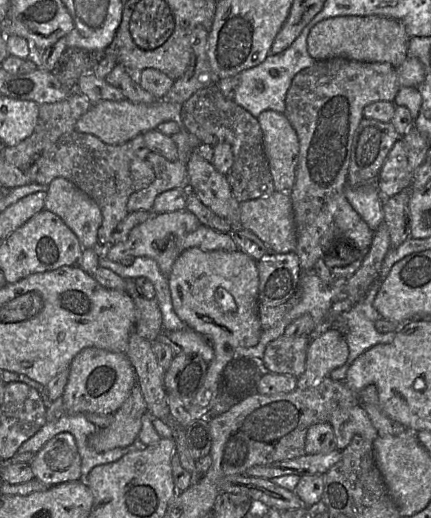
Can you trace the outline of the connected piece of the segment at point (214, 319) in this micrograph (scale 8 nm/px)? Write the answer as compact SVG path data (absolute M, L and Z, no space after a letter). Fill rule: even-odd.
M192 247L184 250L176 259L168 275L168 281L173 307L178 317L187 327L208 339L214 348L214 358L208 365L204 384L189 405L192 420L209 418L209 411L215 405L222 387L224 368L233 360L235 348L256 346L263 333L259 317L258 261L240 251L208 251Z

